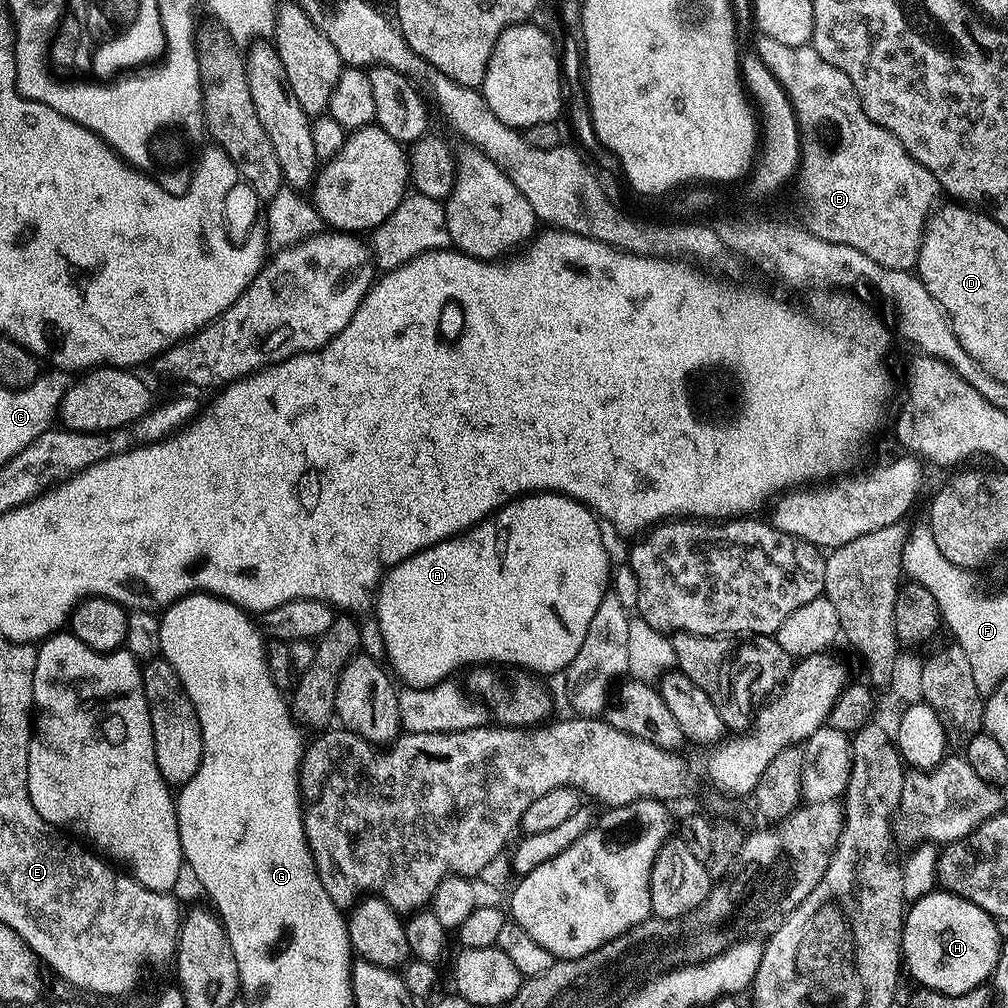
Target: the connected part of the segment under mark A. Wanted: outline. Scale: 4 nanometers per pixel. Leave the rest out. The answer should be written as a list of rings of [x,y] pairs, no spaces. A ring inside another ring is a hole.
[[[538,492],[511,500],[491,518],[481,520],[467,532],[461,532],[459,536],[451,536],[448,540],[433,544],[431,548],[423,548],[400,564],[387,569],[380,581],[374,608],[376,604],[376,620],[380,623],[377,624],[378,630],[382,634],[387,663],[392,663],[391,671],[397,677],[400,675],[405,680],[403,683],[410,688],[430,688],[434,684],[447,681],[451,677],[448,676],[451,672],[456,672],[459,668],[460,672],[473,665],[512,664],[511,666],[517,669],[525,669],[533,674],[563,673],[578,654],[579,647],[582,646],[590,627],[590,620],[610,588],[608,548],[604,545],[604,536],[600,533],[600,528],[602,529],[601,521],[586,505],[571,500],[569,496],[562,496],[558,492]]]

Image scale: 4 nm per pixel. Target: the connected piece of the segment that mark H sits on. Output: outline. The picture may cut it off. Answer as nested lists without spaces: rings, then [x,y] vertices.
[[[933,890],[907,909],[904,917],[904,947],[902,964],[921,989],[941,992],[947,996],[966,994],[981,987],[991,977],[998,962],[1002,933],[996,929],[997,921],[986,910],[974,906],[974,902],[955,896],[952,892]]]

